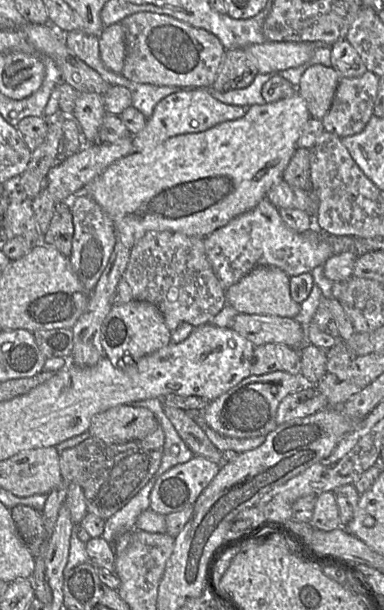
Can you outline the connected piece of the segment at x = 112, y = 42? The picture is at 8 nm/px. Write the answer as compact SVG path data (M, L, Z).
M120 23L104 27L98 36L103 64L114 73L121 73L125 60L125 33Z

